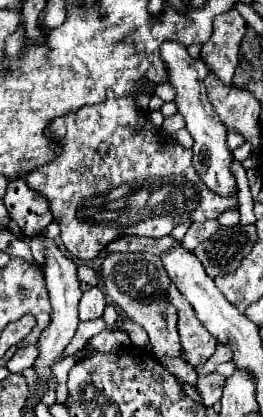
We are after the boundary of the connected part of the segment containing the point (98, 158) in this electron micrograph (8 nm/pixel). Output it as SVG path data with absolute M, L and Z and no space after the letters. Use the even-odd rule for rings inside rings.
M108 92L108 98L102 104L84 106L74 114L56 118L48 128L48 136L58 144L60 154L50 164L30 172L26 176L26 184L48 200L54 222L60 226L60 238L66 250L76 258L94 260L114 238L122 238L122 234L162 238L182 222L204 222L218 218L224 210L238 208L236 198L212 194L212 190L202 184L192 166L192 150L186 150L174 140L164 142L162 130L154 130L148 114L136 110L134 98L130 96L116 98ZM142 190L148 192L148 198L138 216L130 220L130 198Z

